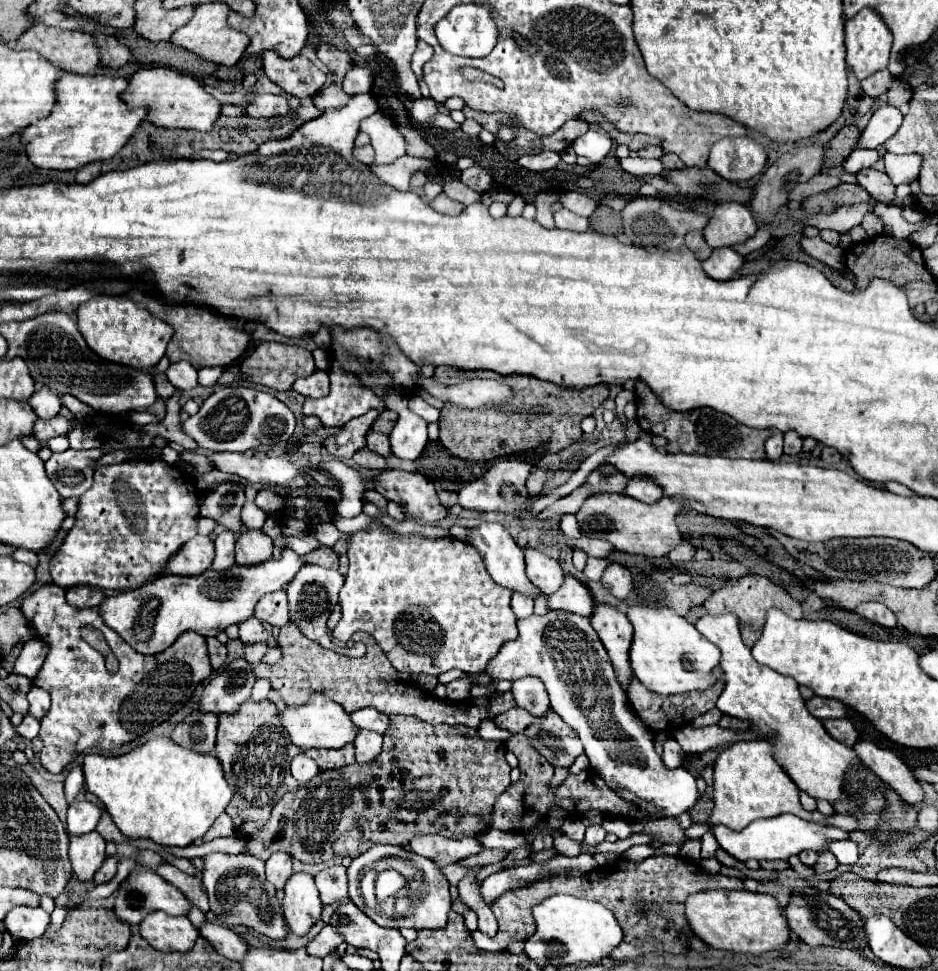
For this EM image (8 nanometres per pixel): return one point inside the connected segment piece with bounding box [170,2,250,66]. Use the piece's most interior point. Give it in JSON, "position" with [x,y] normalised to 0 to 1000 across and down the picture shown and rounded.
{"position":[222,35]}

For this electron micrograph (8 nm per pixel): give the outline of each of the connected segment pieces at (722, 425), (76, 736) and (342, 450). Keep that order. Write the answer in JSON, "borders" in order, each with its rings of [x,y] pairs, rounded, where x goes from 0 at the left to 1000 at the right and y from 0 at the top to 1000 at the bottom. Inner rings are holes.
{"borders":[[[[680,391],[678,400],[678,435],[682,441],[697,449],[712,453],[710,463],[716,468],[746,468],[746,470],[774,470],[774,472],[814,472],[814,455],[823,447],[821,443],[804,443],[787,437],[783,430],[768,426],[759,420],[742,420],[733,424],[721,424],[706,416],[706,412],[691,400],[689,393]]],[[[47,601],[36,612],[28,614],[21,628],[38,651],[36,655],[53,667],[45,690],[34,702],[36,706],[49,709],[55,717],[55,727],[45,739],[43,750],[43,760],[47,764],[43,785],[55,797],[66,795],[79,785],[81,777],[94,770],[115,772],[130,768],[179,742],[205,719],[209,706],[226,692],[217,655],[200,649],[194,651],[177,671],[149,676],[126,651],[111,643],[107,626],[77,626],[68,616],[68,608],[60,601]],[[92,643],[111,653],[117,669],[126,678],[126,692],[115,692],[111,676],[85,657],[85,647]],[[149,706],[151,715],[143,715]]],[[[390,424],[390,426],[382,428],[382,430],[375,430],[371,437],[365,439],[367,445],[350,449],[345,453],[345,459],[356,470],[375,472],[380,463],[390,459],[390,447],[394,445],[401,430],[403,430],[403,424]]]]}

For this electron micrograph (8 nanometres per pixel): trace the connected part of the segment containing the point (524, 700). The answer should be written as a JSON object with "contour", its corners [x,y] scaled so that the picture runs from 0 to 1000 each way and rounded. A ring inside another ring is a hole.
{"contour":[[[561,696],[546,702],[546,715],[550,725],[569,737],[578,737],[580,733],[586,731],[582,709],[578,700],[571,696]]]}

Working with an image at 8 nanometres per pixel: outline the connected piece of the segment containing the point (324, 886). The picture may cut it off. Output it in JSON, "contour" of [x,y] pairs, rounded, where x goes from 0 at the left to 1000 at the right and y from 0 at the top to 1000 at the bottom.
{"contour":[[[365,890],[345,894],[341,900],[337,900],[337,912],[345,931],[369,927],[371,925],[369,894]]]}

